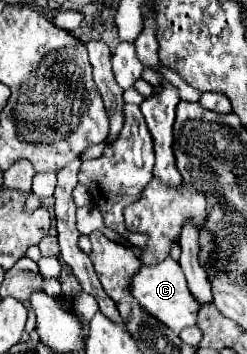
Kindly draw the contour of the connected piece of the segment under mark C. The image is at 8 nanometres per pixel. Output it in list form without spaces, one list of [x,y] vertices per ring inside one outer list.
[[[170,256],[158,264],[142,266],[140,272],[132,278],[132,294],[144,310],[148,310],[152,316],[156,316],[162,324],[166,324],[178,334],[184,328],[196,324],[198,310],[202,308],[200,302],[194,302],[194,296],[190,294],[190,288],[186,286],[186,278],[182,274],[180,264]]]

